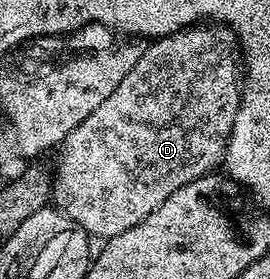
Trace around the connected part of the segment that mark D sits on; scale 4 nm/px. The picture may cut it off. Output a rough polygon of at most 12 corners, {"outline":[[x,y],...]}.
{"outline":[[221,23],[151,40],[62,142],[91,238],[213,174],[242,101]]}

